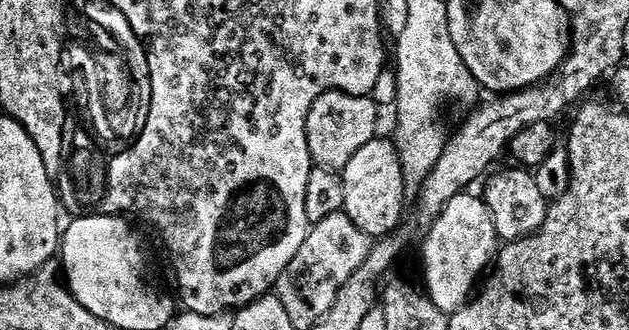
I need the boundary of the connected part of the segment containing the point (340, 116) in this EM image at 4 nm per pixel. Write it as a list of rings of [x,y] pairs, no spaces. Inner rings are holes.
[[[327,91],[310,105],[310,113],[306,113],[306,145],[315,166],[343,172],[346,161],[350,161],[366,141],[377,138],[376,103],[372,98],[371,94]]]

